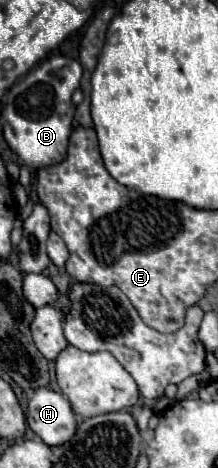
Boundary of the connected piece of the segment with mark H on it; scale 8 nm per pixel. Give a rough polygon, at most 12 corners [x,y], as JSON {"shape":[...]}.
{"shape":[[38,388],[28,426],[48,446],[76,434],[66,396]]}

